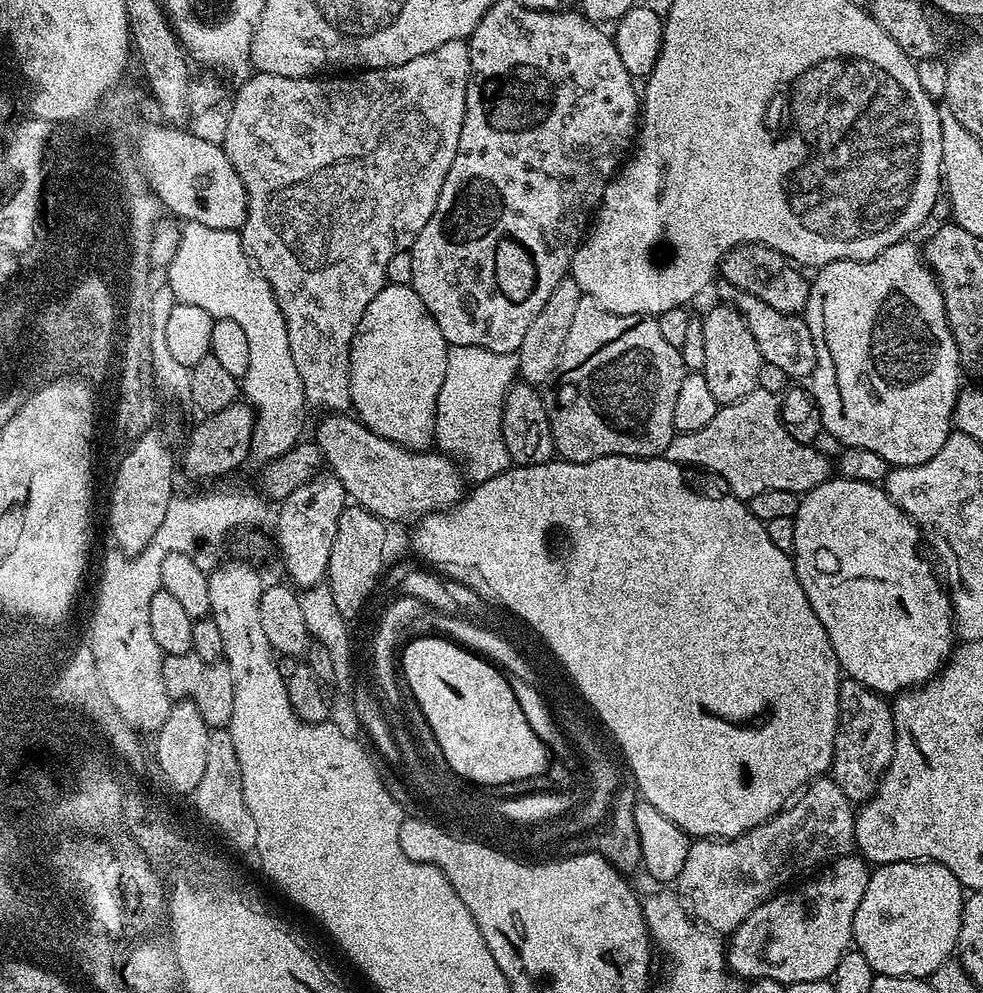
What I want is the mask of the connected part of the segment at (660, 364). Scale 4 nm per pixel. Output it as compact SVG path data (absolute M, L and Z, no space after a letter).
M582 298L554 383L543 393L556 456L570 462L607 456L663 457L677 433L674 401L685 371L680 350L664 341L655 315L614 314Z

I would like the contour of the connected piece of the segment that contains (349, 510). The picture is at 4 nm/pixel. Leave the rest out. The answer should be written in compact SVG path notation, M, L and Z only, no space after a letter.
M357 504L347 505L338 518L326 583L338 611L347 620L353 620L363 610L380 580L380 564L386 560L386 528L385 521Z

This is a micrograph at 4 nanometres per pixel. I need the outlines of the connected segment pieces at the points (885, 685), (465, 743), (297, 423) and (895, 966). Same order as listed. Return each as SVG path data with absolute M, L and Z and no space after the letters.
M830 478L800 496L800 505L794 517L794 550L790 554L792 565L794 565L798 574L798 582L802 582L802 590L806 590L806 598L810 598L810 606L814 606L814 614L818 614L818 622L822 622L822 626L830 638L830 646L834 646L834 654L840 663L841 673L847 679L856 680L862 686L879 692L885 698L895 697L899 693L907 692L910 688L919 688L927 680L935 678L954 651L954 643L952 644L952 640L954 641L952 602L949 593L944 593L945 585L942 583L937 569L935 567L932 569L928 565L928 560L924 557L920 544L922 545L920 529L888 497L888 493L884 491L880 484Z
M447 638L410 641L402 649L402 680L408 683L416 699L415 707L425 716L451 771L476 786L499 786L533 778L545 772L550 763L550 753L540 748L540 738L531 730L530 722L526 722L514 690L504 688L504 680L496 676L496 667Z
M187 222L180 229L180 245L166 267L166 284L175 299L182 304L197 304L210 314L213 320L238 322L250 345L250 370L242 378L242 396L255 413L255 428L251 455L261 462L276 460L293 448L301 439L300 427L304 424L306 401L302 378L298 378L298 366L290 358L290 338L286 334L286 322L270 286L252 266L244 253L240 233L236 230L214 230L214 226L202 226L202 222Z
M907 860L873 867L866 894L862 894L862 902L858 902L852 923L855 951L864 955L866 962L870 962L872 969L881 976L931 977L932 972L957 951L965 899L966 892L960 887L958 878L941 864Z

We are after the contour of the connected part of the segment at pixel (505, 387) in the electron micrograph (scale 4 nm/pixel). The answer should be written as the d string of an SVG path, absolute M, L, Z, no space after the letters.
M478 346L449 347L446 382L442 382L442 390L438 390L434 444L441 453L462 461L463 475L469 481L489 480L502 474L512 464L510 454L506 450L506 442L502 438L502 410L506 402L506 394L517 380L518 362L513 354L494 354L494 350L482 350Z

